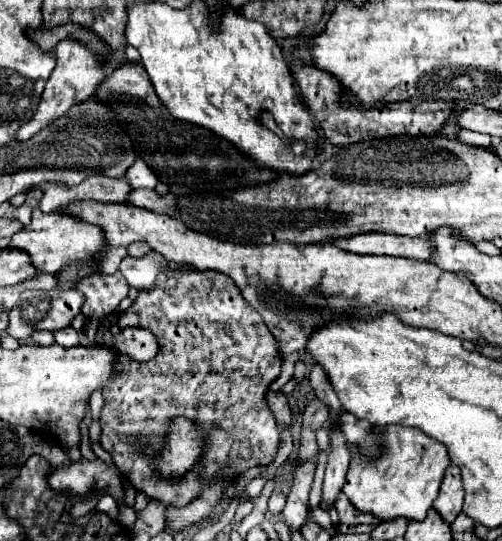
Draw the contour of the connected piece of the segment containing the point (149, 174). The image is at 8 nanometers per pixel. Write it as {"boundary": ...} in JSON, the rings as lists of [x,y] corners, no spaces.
{"boundary":[[[137,159],[135,165],[127,171],[125,179],[129,181],[131,187],[147,187],[147,189],[155,189],[157,185],[157,177],[155,173],[145,165],[145,161]]]}

